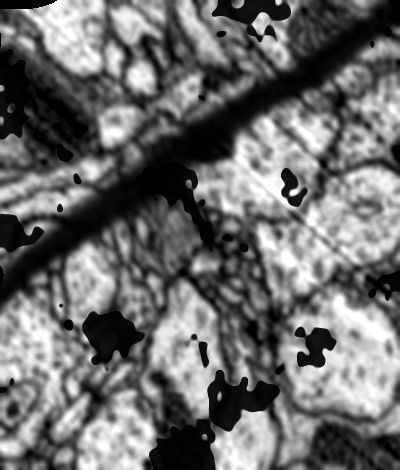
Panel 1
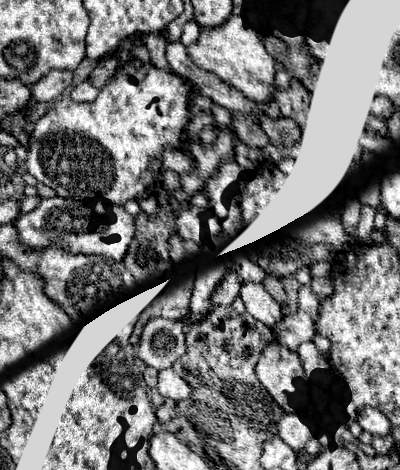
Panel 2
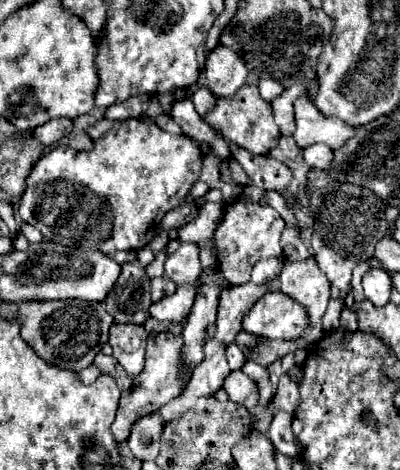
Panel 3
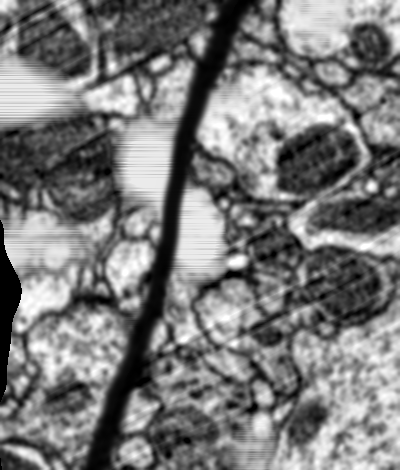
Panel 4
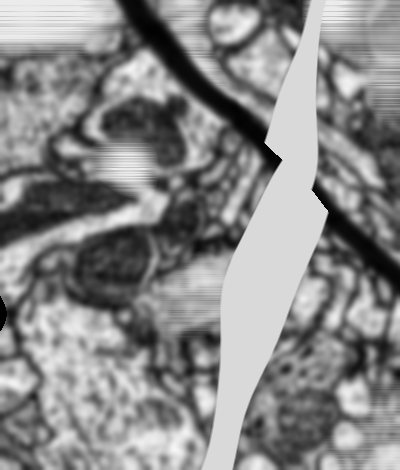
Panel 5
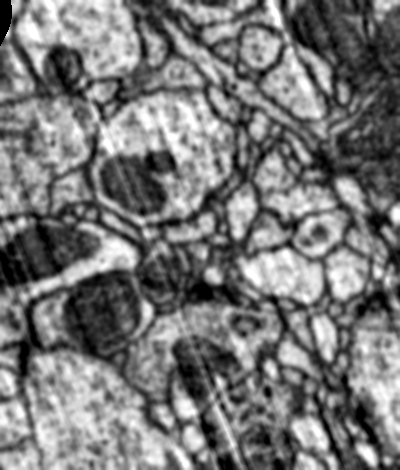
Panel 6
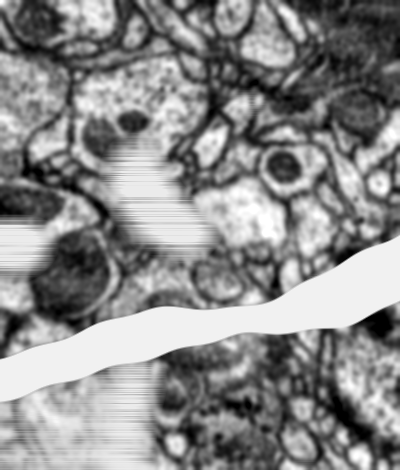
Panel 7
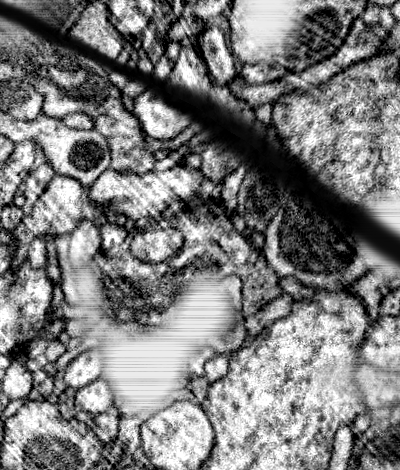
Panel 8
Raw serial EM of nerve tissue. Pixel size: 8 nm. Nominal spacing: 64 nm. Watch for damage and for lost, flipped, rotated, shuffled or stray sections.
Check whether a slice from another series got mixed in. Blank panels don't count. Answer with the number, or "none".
1

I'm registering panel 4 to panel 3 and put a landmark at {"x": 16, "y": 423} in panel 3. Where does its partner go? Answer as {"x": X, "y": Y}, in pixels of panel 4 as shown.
{"x": 395, "y": 370}

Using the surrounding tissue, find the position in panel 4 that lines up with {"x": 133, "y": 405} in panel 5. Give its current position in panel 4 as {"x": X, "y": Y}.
{"x": 327, "y": 422}

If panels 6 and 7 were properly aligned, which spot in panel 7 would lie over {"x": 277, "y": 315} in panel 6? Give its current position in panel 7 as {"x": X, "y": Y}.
{"x": 250, "y": 274}

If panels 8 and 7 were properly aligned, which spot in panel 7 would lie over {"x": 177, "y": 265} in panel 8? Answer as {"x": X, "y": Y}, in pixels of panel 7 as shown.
{"x": 198, "y": 302}

